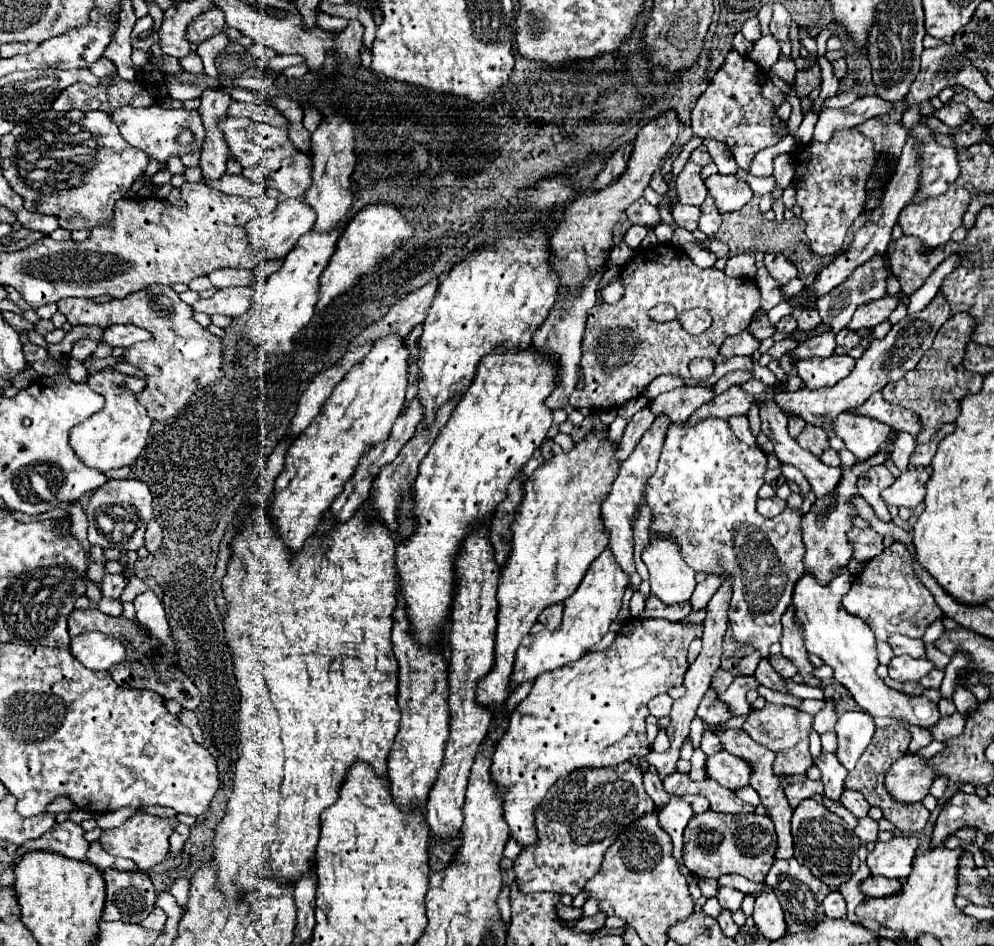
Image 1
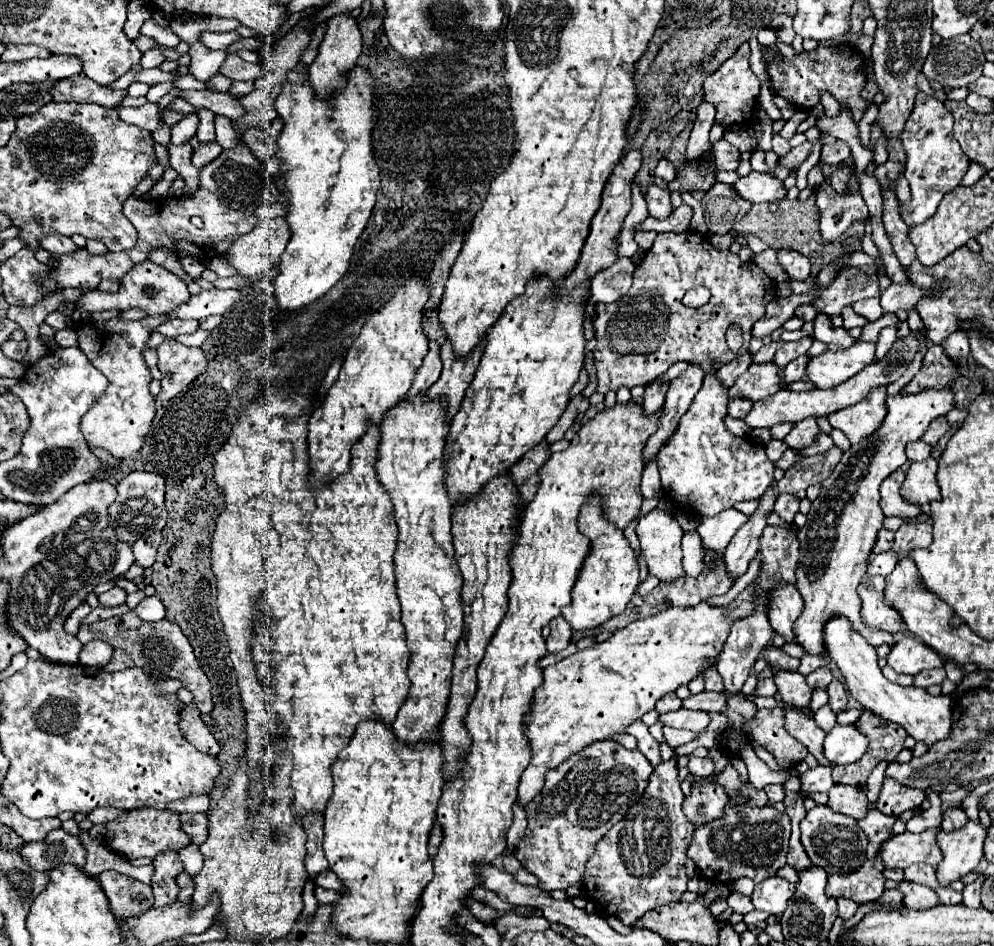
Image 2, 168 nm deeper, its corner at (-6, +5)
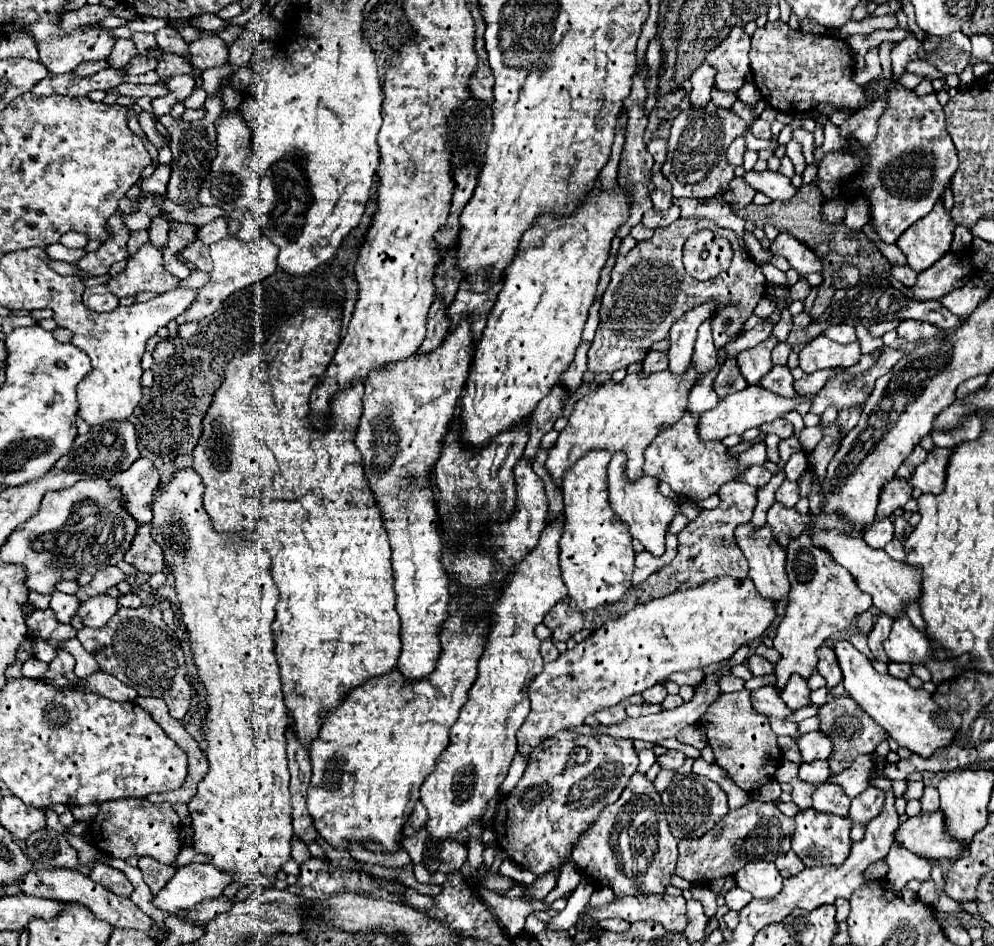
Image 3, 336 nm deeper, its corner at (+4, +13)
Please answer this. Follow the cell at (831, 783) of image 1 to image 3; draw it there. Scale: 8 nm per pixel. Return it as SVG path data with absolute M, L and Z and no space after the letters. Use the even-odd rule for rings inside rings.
M763 686L759 690L753 690L751 692L753 696L753 708L765 716L771 716L771 718L779 718L779 720L787 720L793 710L787 708L781 700L779 700L779 692L777 688L773 686Z

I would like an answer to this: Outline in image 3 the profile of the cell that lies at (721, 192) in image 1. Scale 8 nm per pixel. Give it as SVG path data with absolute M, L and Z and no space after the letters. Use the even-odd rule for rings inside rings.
M751 170L751 172L745 172L743 178L753 190L769 196L771 200L789 200L795 194L795 186L791 184L791 180L779 172L771 172L771 170L755 172L755 170Z

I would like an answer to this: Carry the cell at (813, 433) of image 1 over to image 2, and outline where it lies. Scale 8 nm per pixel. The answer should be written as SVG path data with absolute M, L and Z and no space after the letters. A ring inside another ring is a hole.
M811 418L811 420L801 420L801 422L797 422L797 424L793 426L793 430L785 436L785 442L787 442L793 450L801 450L801 448L809 446L809 444L815 440L817 434L819 434L819 426L817 426L815 418Z

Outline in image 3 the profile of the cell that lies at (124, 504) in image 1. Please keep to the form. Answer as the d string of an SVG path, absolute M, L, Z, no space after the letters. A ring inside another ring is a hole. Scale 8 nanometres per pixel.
M135 460L129 470L115 474L109 484L117 488L121 506L135 518L135 522L145 524L153 520L153 500L159 484L159 472L153 468L151 460Z

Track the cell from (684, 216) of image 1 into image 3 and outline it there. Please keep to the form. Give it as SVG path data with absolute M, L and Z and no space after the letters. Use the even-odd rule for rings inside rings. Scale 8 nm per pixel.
M671 206L669 210L665 212L659 212L659 210L647 210L643 214L643 220L641 224L645 228L661 228L661 226L669 226L671 222L675 222L679 218L679 206Z

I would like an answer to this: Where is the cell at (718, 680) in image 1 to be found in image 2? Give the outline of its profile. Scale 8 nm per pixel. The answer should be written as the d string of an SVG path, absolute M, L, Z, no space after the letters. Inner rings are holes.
M715 668L707 670L703 678L705 678L705 690L713 690L713 692L723 690L723 680L721 680L721 676L719 676L719 672Z

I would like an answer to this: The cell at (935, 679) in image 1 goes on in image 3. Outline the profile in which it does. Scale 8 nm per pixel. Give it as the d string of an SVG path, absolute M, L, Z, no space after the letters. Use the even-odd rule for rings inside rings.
M891 662L889 664L889 674L895 678L903 678L907 680L913 672L911 672L911 664L899 664L899 662Z

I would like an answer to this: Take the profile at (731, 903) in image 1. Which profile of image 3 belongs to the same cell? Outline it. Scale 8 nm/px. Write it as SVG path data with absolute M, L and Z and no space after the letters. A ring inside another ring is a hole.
M739 886L731 888L731 890L725 894L725 902L727 902L727 906L729 906L731 910L737 910L737 912L739 912L743 906L747 906L751 900L753 900L753 896L751 896L749 892L741 890Z

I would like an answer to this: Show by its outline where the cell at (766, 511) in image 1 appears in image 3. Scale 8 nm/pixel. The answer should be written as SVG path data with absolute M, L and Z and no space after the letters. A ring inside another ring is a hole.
M785 480L785 482L781 484L781 488L775 492L775 500L777 500L779 504L783 504L785 508L793 508L793 506L797 504L797 500L799 500L797 482Z

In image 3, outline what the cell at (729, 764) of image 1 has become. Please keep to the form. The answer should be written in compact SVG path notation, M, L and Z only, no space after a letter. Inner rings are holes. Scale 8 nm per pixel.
M669 750L667 754L659 756L657 760L659 760L661 768L667 768L667 770L679 770L679 768L685 764L687 756L685 756L683 752L679 752L679 750Z

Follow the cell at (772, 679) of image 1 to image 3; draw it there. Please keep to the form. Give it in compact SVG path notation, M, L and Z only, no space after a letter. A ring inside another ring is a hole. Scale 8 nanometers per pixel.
M793 674L789 678L789 682L785 684L785 688L779 692L781 700L793 710L799 710L799 708L807 706L809 704L809 694L811 694L811 690L807 686L807 680L801 678L799 674Z

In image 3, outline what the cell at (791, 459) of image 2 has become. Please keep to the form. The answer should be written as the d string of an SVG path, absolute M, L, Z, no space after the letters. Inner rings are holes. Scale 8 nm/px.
M759 442L739 454L739 470L745 470L747 466L763 465L766 457L766 446L764 442Z

